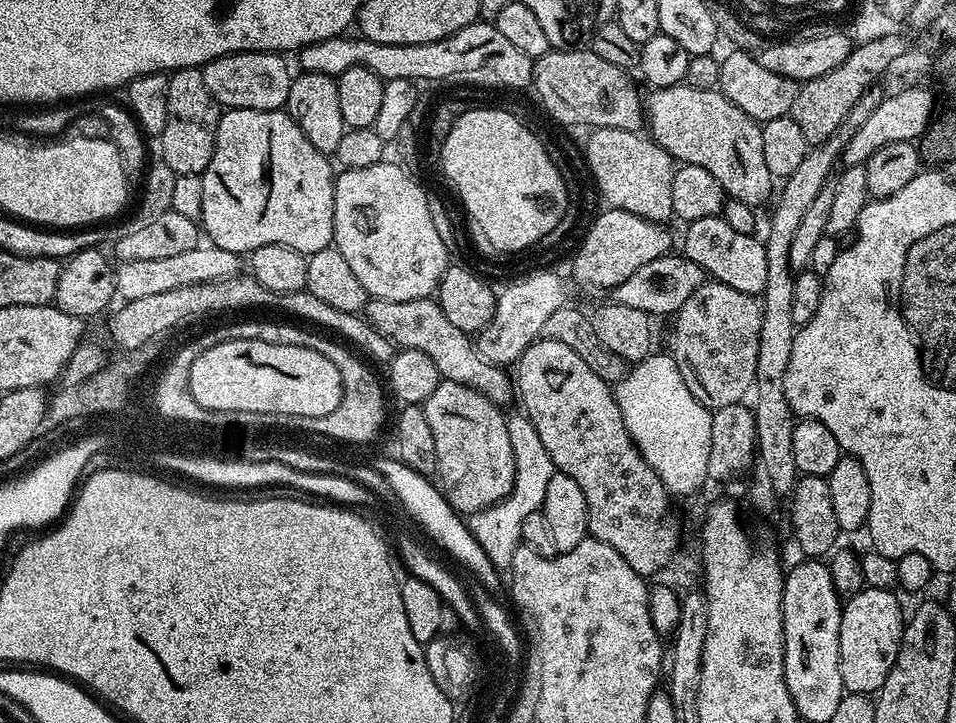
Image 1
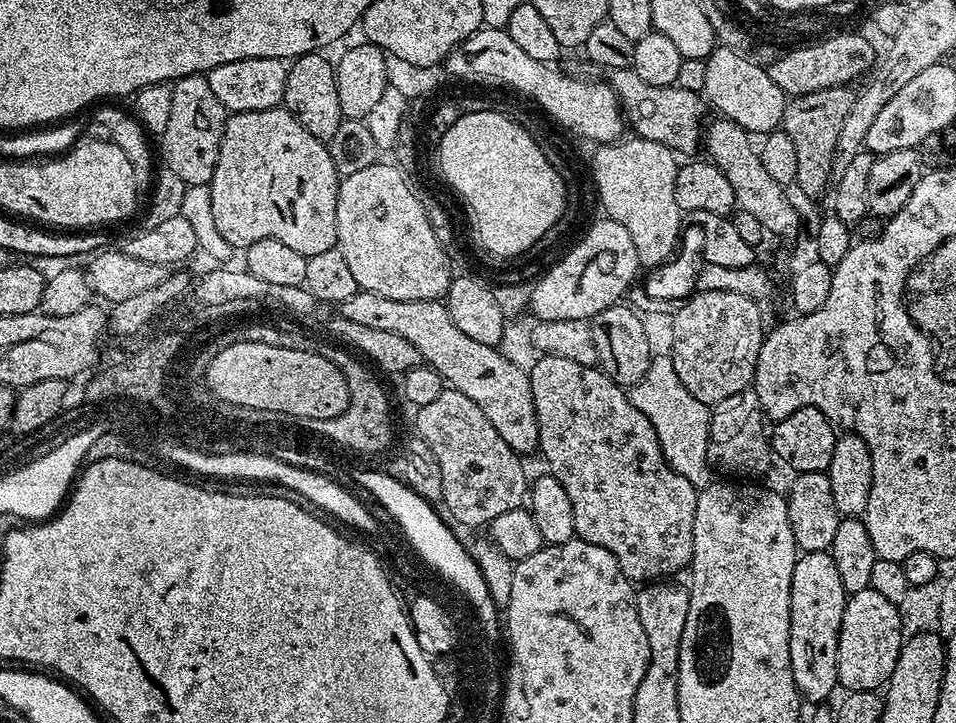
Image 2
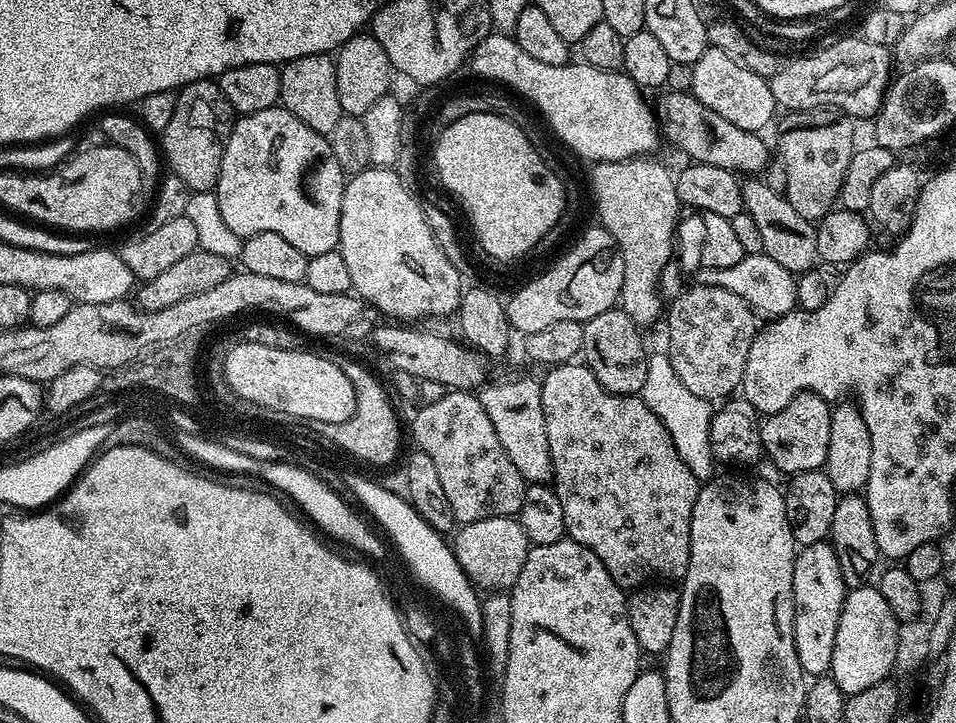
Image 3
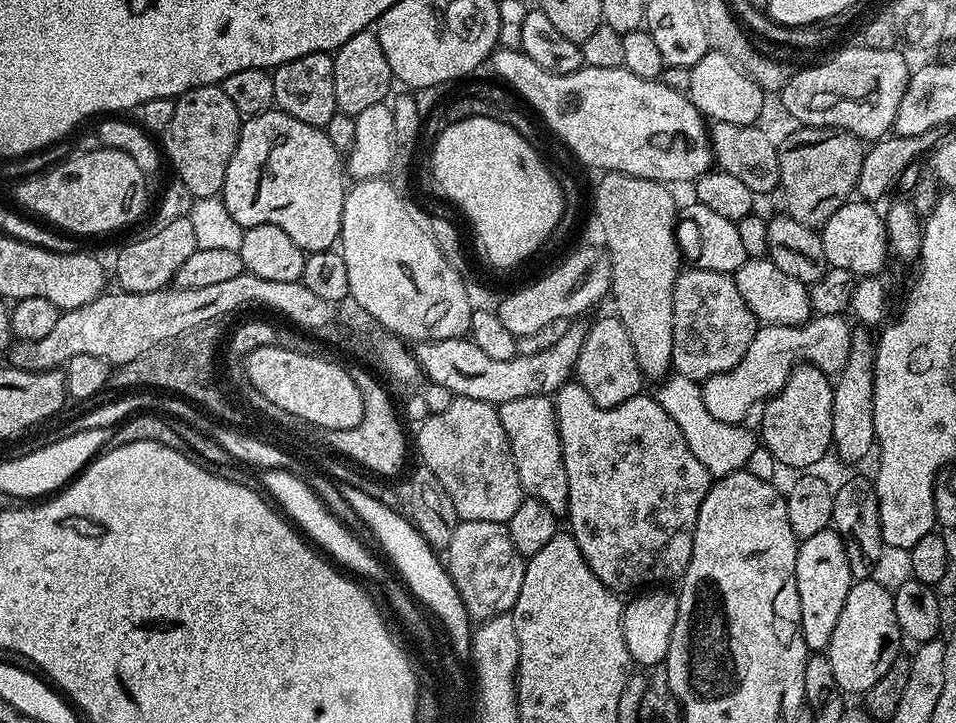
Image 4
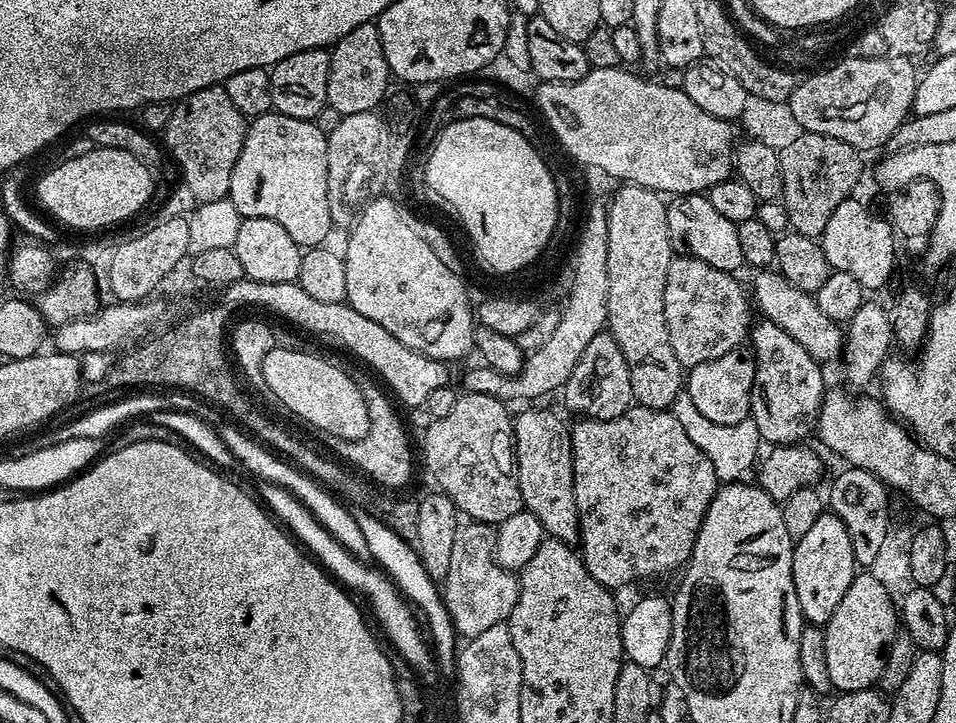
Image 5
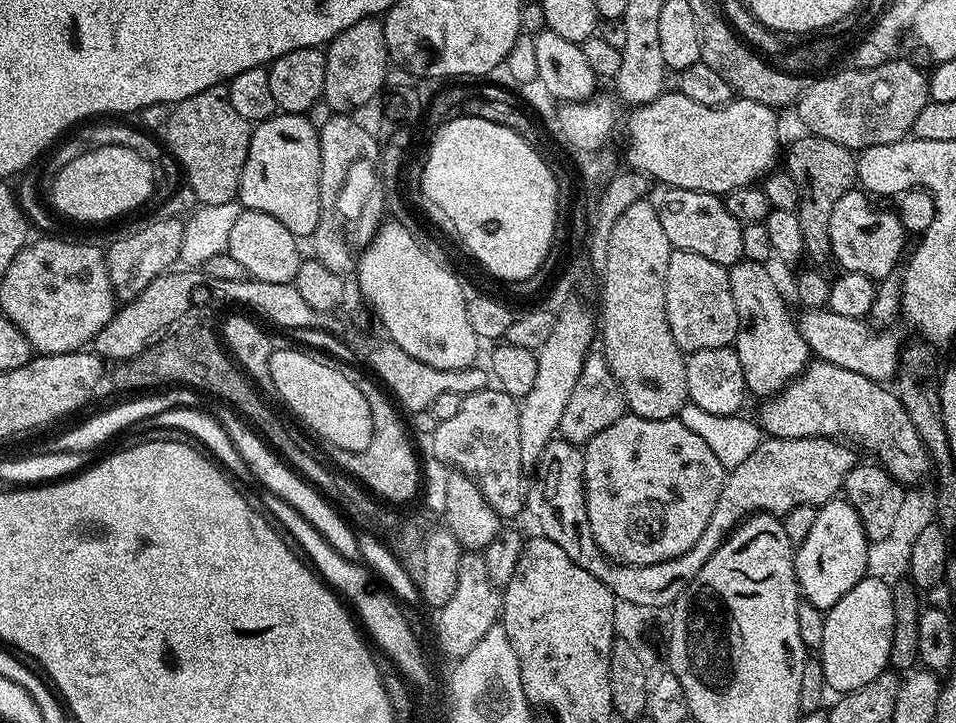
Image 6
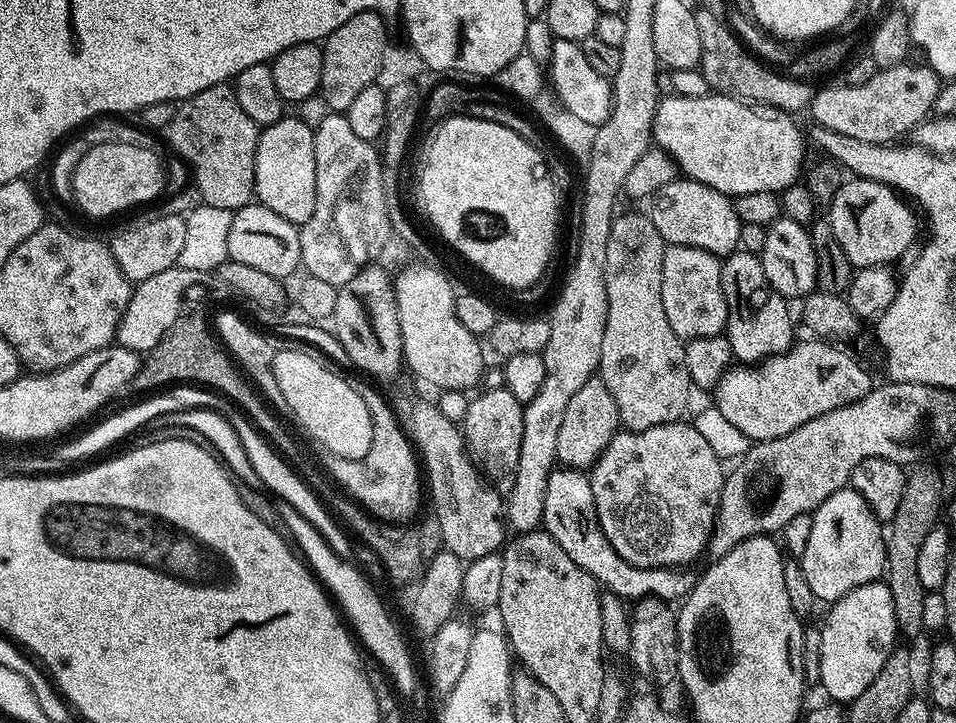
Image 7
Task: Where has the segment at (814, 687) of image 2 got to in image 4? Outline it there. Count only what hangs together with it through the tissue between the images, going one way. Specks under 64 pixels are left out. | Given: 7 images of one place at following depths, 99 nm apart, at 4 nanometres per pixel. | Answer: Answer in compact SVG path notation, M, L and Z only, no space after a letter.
M831 527L823 528L818 534L810 534L810 538L799 541L796 549L796 585L800 625L802 638L813 653L820 654L827 649L834 634L834 626L838 626L842 606L846 606L846 594L850 594L853 583L846 546Z

